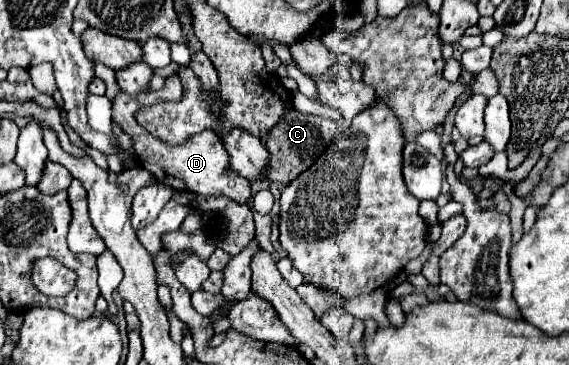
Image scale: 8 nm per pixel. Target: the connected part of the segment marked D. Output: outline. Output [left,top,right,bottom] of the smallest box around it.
[111,75,251,203]

